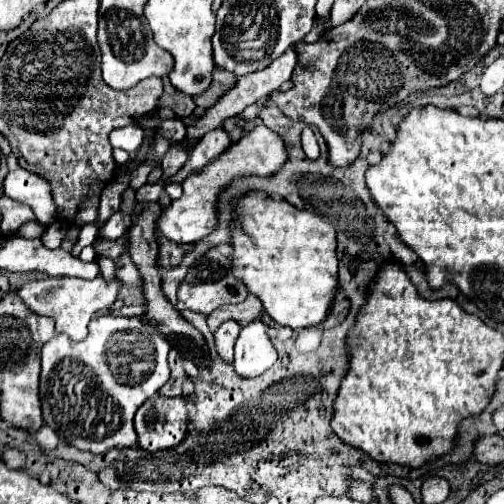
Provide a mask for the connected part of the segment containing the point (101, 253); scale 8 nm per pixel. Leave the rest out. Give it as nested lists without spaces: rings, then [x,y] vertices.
[[[122,235],[116,241],[98,241],[96,243],[96,255],[98,257],[110,257],[110,259],[118,261],[118,257],[124,251],[126,243],[128,243],[128,235]]]

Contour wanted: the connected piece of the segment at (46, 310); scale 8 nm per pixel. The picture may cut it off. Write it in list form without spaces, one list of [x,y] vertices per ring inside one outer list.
[[[102,275],[94,281],[86,279],[72,279],[72,277],[60,277],[60,279],[44,279],[44,281],[30,281],[16,289],[16,293],[22,297],[22,301],[40,315],[48,315],[56,321],[58,333],[68,333],[70,339],[82,341],[88,335],[88,323],[90,319],[100,311],[110,311],[112,303],[116,301],[116,295],[122,287],[120,279],[106,281]]]

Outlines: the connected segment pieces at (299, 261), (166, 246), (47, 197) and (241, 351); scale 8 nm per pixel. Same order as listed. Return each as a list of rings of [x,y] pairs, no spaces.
[[[248,191],[234,199],[234,221],[232,221],[232,273],[238,277],[248,293],[256,295],[266,313],[282,327],[300,329],[318,325],[326,319],[332,297],[338,283],[338,257],[336,257],[336,233],[330,223],[322,217],[296,209],[284,199],[272,199],[262,191]]]
[[[158,237],[158,243],[160,243],[160,261],[158,265],[164,267],[164,269],[170,269],[170,267],[176,267],[184,255],[184,249],[178,247],[176,243],[168,241],[166,237]]]
[[[18,167],[4,177],[4,195],[14,201],[28,205],[36,219],[44,225],[56,221],[56,205],[50,193],[50,181],[30,173],[28,169]]]
[[[258,319],[246,325],[236,341],[234,371],[240,377],[256,377],[268,371],[276,361],[276,349],[268,337],[268,325]]]

